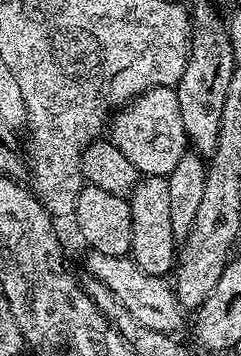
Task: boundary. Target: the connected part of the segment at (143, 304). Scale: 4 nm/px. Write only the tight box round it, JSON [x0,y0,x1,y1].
[84,250,186,335]

